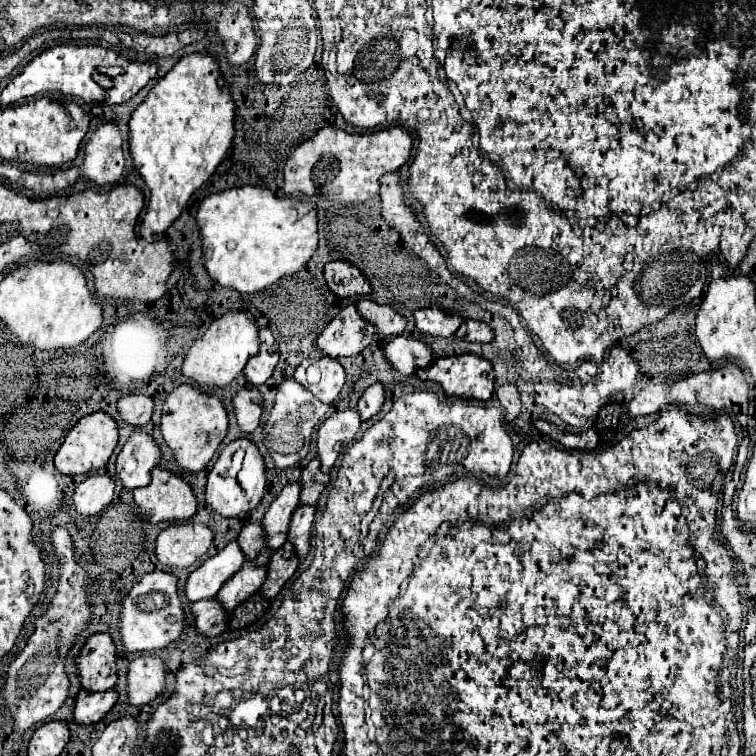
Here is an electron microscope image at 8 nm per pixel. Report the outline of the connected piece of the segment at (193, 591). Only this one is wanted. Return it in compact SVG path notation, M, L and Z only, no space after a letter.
M230 542L226 548L222 548L216 556L208 558L200 568L196 568L188 582L186 582L186 598L190 602L214 598L218 590L236 574L242 564L246 562L246 556L238 542Z

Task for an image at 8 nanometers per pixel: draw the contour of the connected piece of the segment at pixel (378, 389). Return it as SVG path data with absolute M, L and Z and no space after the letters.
M380 382L372 384L372 386L364 392L364 396L362 396L360 402L358 402L358 412L360 412L360 418L362 418L362 420L370 420L374 414L380 412L380 408L382 408L382 404L384 404L384 400L386 400L386 394L384 394L384 392L386 392L386 390L384 390L384 384L380 384Z

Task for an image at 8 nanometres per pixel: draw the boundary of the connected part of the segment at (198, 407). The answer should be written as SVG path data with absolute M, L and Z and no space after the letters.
M180 384L164 402L160 430L166 444L172 448L176 462L186 470L200 472L212 460L220 442L228 434L228 412L220 398L202 392L198 386Z

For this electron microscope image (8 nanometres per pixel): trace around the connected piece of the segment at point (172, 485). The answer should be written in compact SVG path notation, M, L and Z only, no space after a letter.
M162 466L152 470L152 482L148 486L134 490L134 500L142 516L154 524L160 520L188 520L198 508L192 486Z

